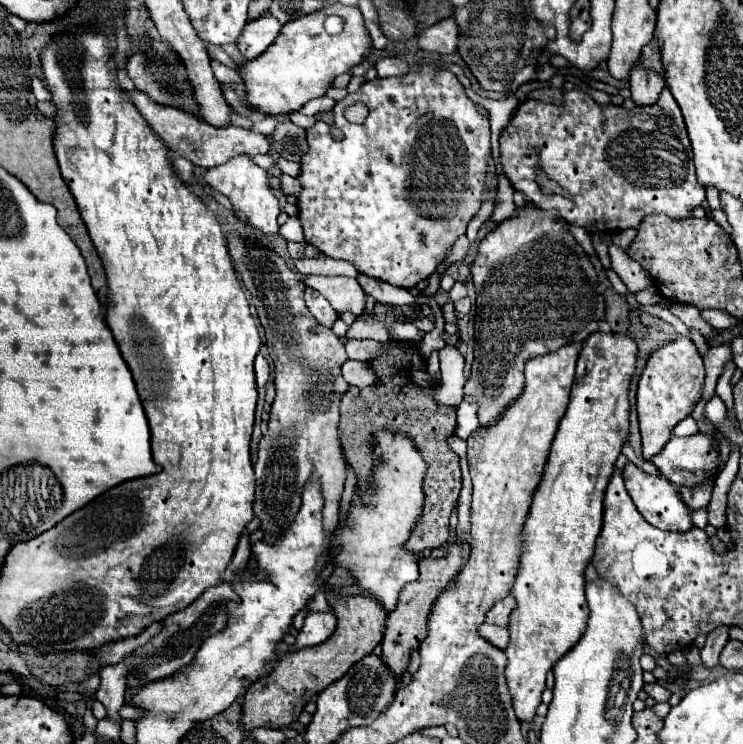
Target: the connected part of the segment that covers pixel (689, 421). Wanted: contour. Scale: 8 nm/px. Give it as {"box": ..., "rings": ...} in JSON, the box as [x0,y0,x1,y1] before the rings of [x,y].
{"box":[673,416,699,436],"rings":[[[691,416],[685,418],[685,420],[681,420],[681,422],[675,426],[675,430],[673,430],[675,436],[693,436],[693,434],[697,434],[697,432],[699,432],[697,422],[695,422]]]}

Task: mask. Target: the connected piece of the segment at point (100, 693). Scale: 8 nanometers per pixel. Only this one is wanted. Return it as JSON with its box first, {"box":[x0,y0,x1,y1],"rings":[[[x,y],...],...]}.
{"box":[95,662,127,720],"rings":[[[123,662],[115,666],[105,666],[99,670],[101,676],[101,686],[95,692],[95,698],[107,708],[107,716],[113,720],[121,720],[119,708],[125,704],[125,690],[127,690],[127,666]]]}

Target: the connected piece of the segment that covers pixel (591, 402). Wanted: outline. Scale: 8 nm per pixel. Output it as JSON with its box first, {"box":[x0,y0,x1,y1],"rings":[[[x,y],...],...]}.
{"box":[505,332,637,722],"rings":[[[595,332],[583,342],[571,388],[571,402],[559,422],[543,480],[533,496],[531,512],[525,522],[525,544],[519,560],[519,572],[511,590],[511,596],[517,600],[517,610],[509,624],[511,644],[505,648],[509,658],[505,676],[513,696],[513,708],[521,722],[533,720],[535,710],[541,704],[547,672],[569,652],[569,648],[575,646],[587,626],[589,608],[585,600],[585,568],[593,558],[595,540],[601,532],[605,488],[615,470],[615,460],[629,436],[629,384],[635,374],[635,364],[637,344],[623,334]]]}

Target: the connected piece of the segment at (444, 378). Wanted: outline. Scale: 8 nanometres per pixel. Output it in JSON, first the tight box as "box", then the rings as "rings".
{"box":[435,346,465,410],"rings":[[[445,346],[439,350],[439,360],[441,360],[441,382],[435,390],[435,398],[437,402],[453,406],[457,410],[463,400],[465,386],[463,354],[455,346]]]}

